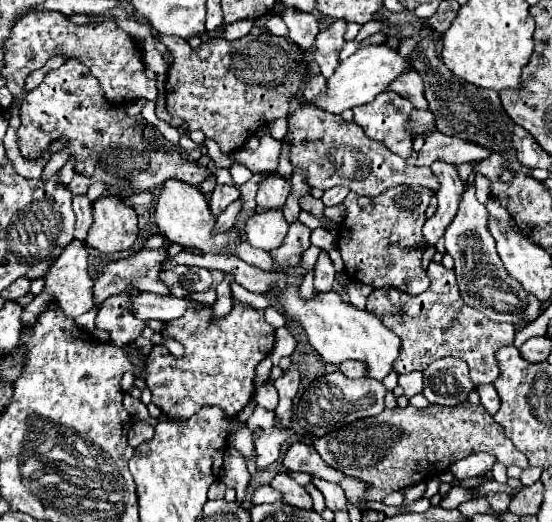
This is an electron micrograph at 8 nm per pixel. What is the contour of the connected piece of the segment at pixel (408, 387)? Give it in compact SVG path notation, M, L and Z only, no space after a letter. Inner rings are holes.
M410 372L410 374L400 374L398 384L404 388L404 396L412 398L414 394L422 392L422 372Z

